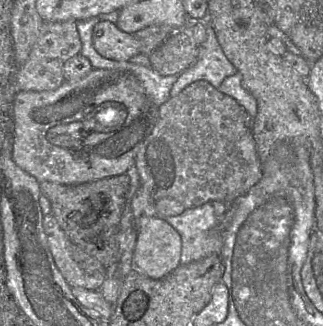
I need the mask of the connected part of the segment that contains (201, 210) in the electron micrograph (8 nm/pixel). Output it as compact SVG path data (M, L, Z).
M211 202L189 208L177 216L163 217L182 239L180 264L186 265L211 255L221 256L223 229Z

